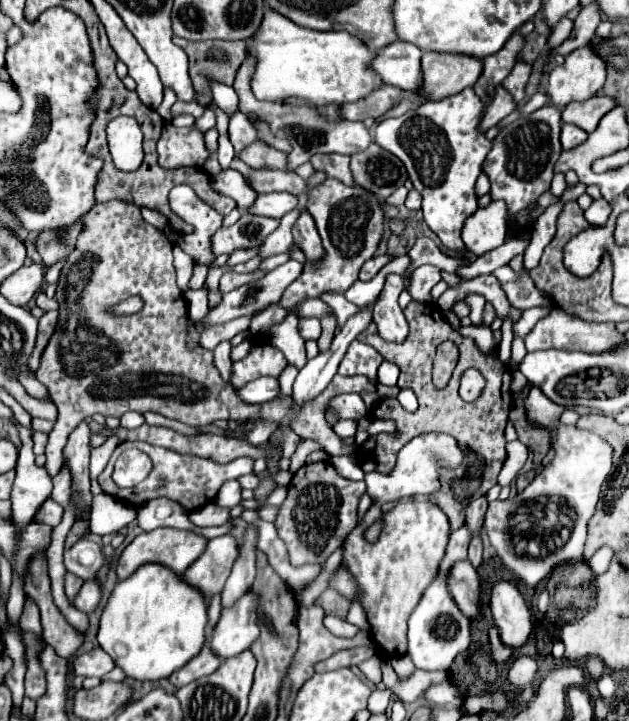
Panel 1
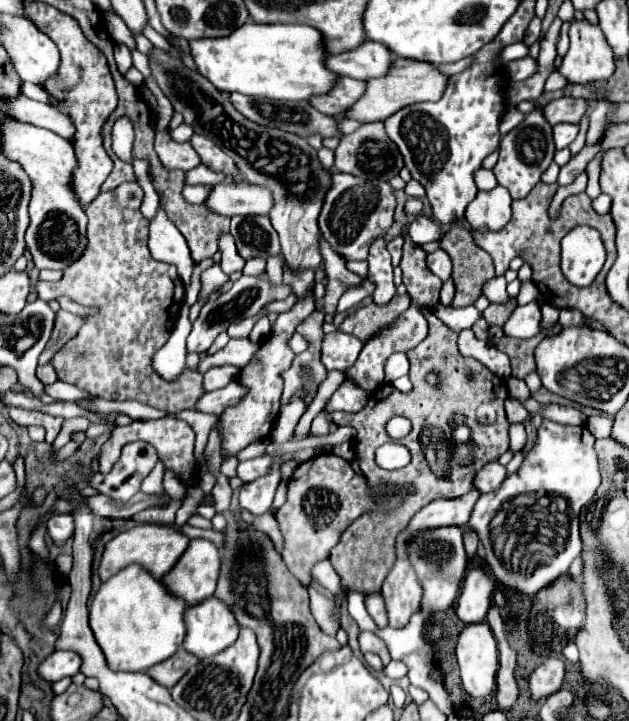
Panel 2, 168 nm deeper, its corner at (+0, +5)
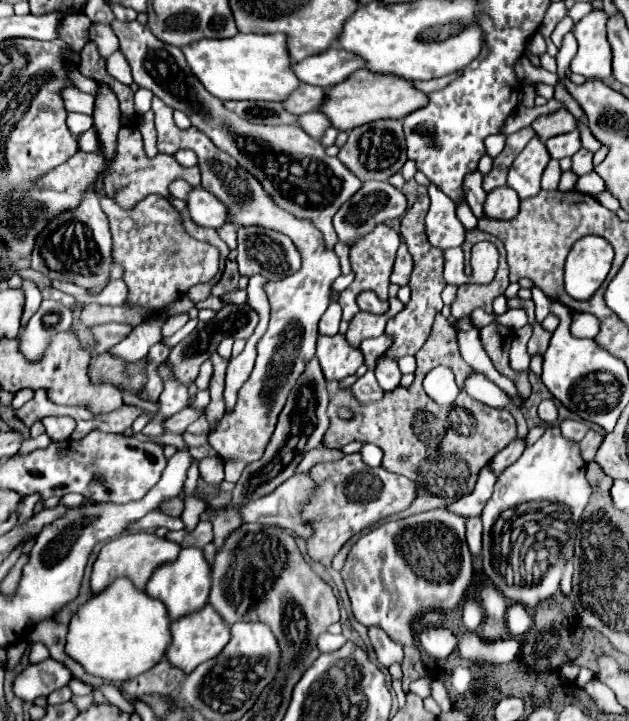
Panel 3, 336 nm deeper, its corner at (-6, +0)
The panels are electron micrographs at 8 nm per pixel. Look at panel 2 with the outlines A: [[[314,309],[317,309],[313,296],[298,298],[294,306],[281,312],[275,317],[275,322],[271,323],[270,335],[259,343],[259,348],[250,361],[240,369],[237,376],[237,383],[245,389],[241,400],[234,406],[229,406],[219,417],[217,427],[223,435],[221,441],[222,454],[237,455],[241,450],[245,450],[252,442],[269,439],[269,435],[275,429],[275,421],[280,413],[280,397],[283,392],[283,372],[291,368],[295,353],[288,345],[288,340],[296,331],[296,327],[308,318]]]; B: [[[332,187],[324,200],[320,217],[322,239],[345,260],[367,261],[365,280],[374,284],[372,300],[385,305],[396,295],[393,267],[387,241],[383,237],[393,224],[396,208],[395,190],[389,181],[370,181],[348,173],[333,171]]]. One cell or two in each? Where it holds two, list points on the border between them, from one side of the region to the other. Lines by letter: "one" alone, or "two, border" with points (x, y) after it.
A: one
B: two, border (382, 237), (380, 235), (376, 236), (370, 242), (366, 256), (367, 260)

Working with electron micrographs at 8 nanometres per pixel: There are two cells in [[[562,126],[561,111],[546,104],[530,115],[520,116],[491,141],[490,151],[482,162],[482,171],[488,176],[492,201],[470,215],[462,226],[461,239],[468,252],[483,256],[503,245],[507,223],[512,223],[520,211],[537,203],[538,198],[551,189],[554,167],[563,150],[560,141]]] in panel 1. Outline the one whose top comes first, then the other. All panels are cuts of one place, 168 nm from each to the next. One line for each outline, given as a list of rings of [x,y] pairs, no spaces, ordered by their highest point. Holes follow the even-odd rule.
[[[546,104],[530,115],[520,116],[491,141],[482,171],[488,176],[492,201],[502,200],[507,206],[507,223],[512,223],[520,211],[537,203],[538,198],[551,189],[554,167],[563,150],[560,141],[562,126],[561,111]]]
[[[502,200],[491,201],[466,219],[462,226],[461,239],[468,252],[476,256],[492,252],[505,243],[508,231],[507,206]]]

